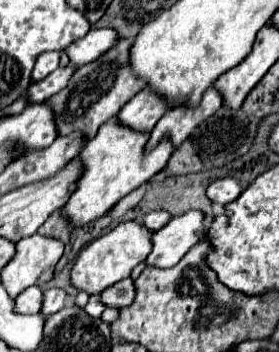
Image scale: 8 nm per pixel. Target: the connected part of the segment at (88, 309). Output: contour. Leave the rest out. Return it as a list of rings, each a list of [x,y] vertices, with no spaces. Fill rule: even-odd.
[[[100,294],[96,298],[90,298],[88,304],[84,306],[84,312],[90,316],[90,318],[100,318],[100,314],[104,312],[104,308],[100,308],[104,304],[100,304]]]

